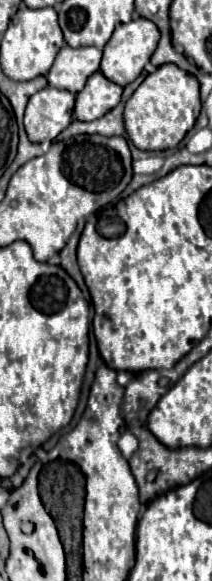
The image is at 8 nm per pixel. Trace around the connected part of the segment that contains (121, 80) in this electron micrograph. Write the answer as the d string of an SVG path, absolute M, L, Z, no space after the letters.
M139 17L139 19L131 21L131 23L121 23L121 25L117 25L115 31L113 31L113 37L109 39L109 43L107 43L105 49L103 49L101 73L103 73L109 81L113 81L113 83L117 83L117 85L121 85L121 87L125 87L127 83L135 81L135 79L141 75L145 63L149 63L153 51L157 49L159 37L161 37L161 33L159 33L157 25L155 25L153 21L149 21L149 19L143 19L143 17Z

